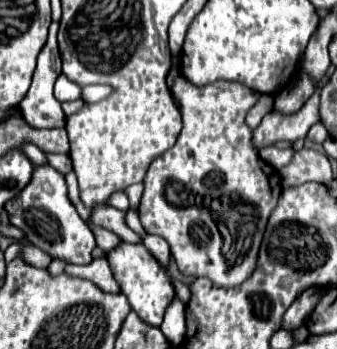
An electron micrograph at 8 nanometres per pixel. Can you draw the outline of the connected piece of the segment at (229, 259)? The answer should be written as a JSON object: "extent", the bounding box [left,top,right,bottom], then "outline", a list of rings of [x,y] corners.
{"extent":[138,78,282,286],"outline":[[[178,78],[172,88],[172,96],[182,112],[184,128],[176,146],[154,158],[146,170],[144,192],[138,206],[140,222],[148,234],[162,236],[170,244],[172,256],[182,274],[192,278],[204,276],[218,286],[238,286],[256,268],[266,222],[282,192],[278,170],[258,156],[258,150],[252,144],[252,130],[244,122],[248,110],[258,102],[260,94],[238,82],[220,80],[198,88],[186,82],[186,78]]]}

